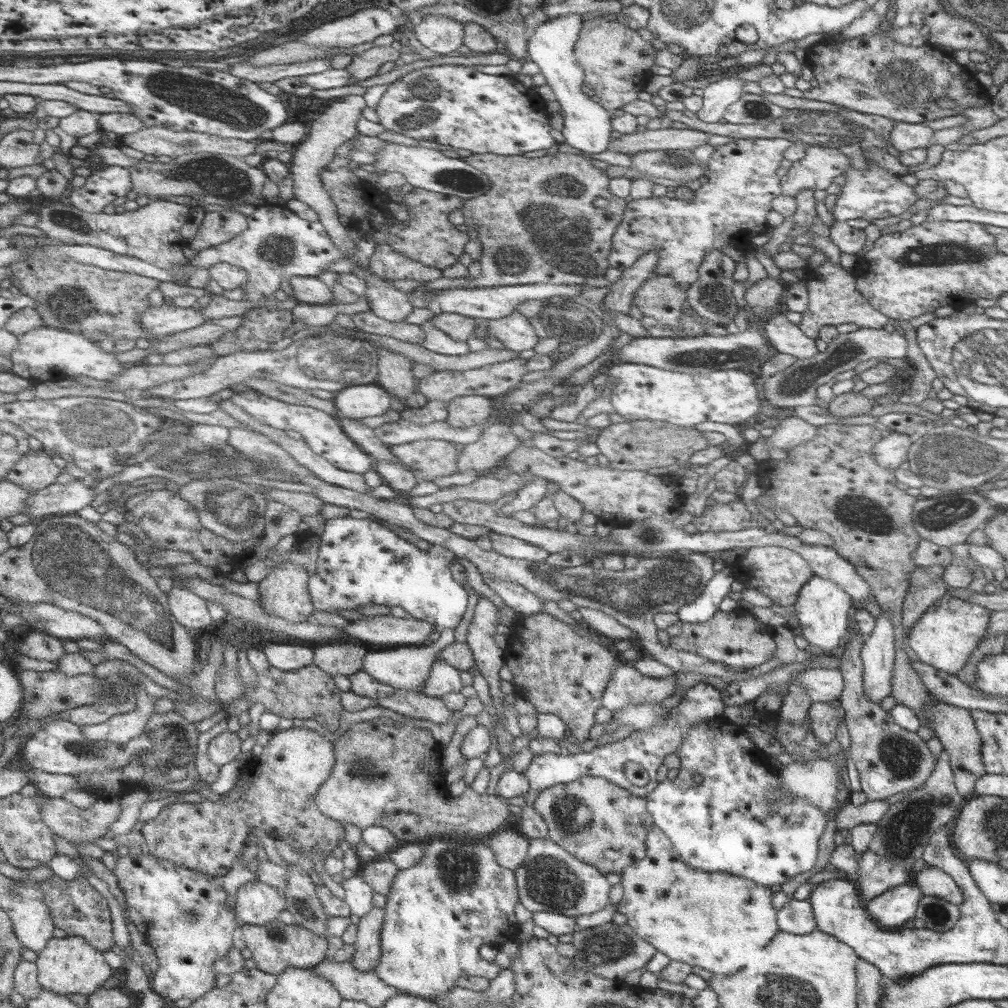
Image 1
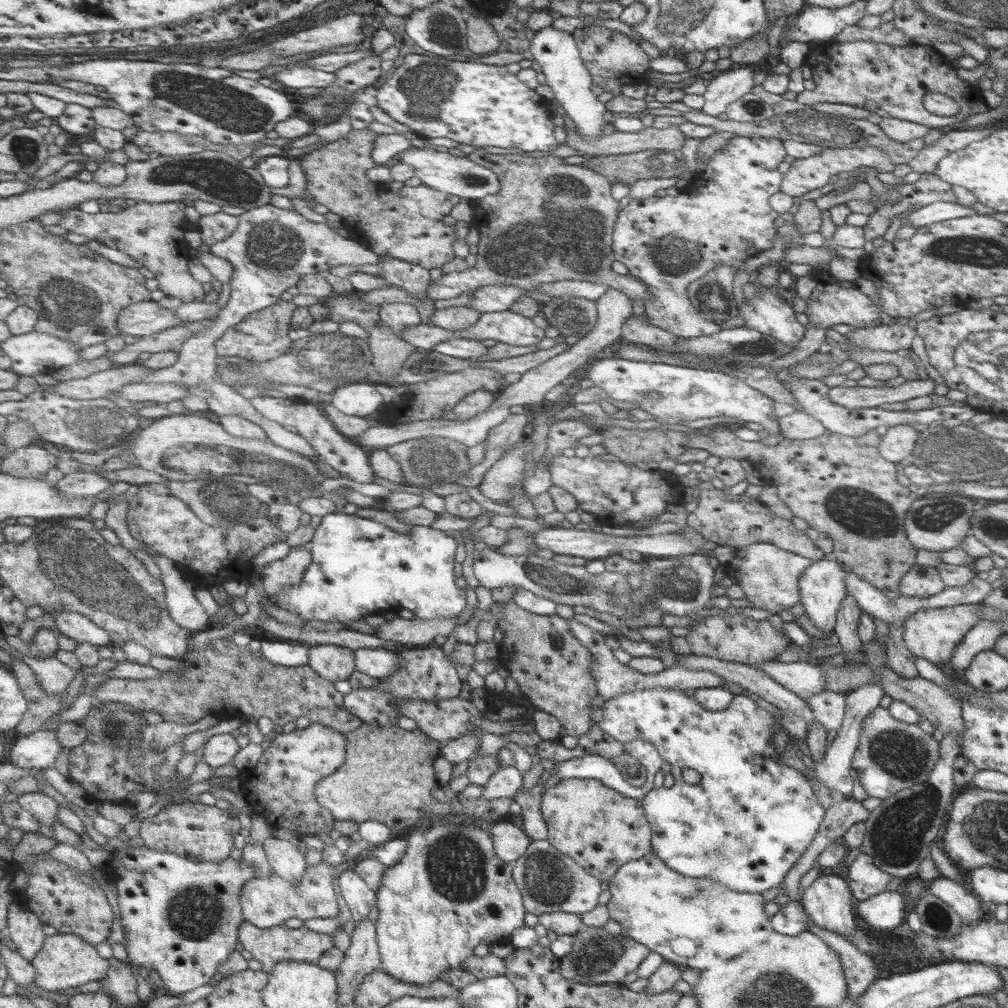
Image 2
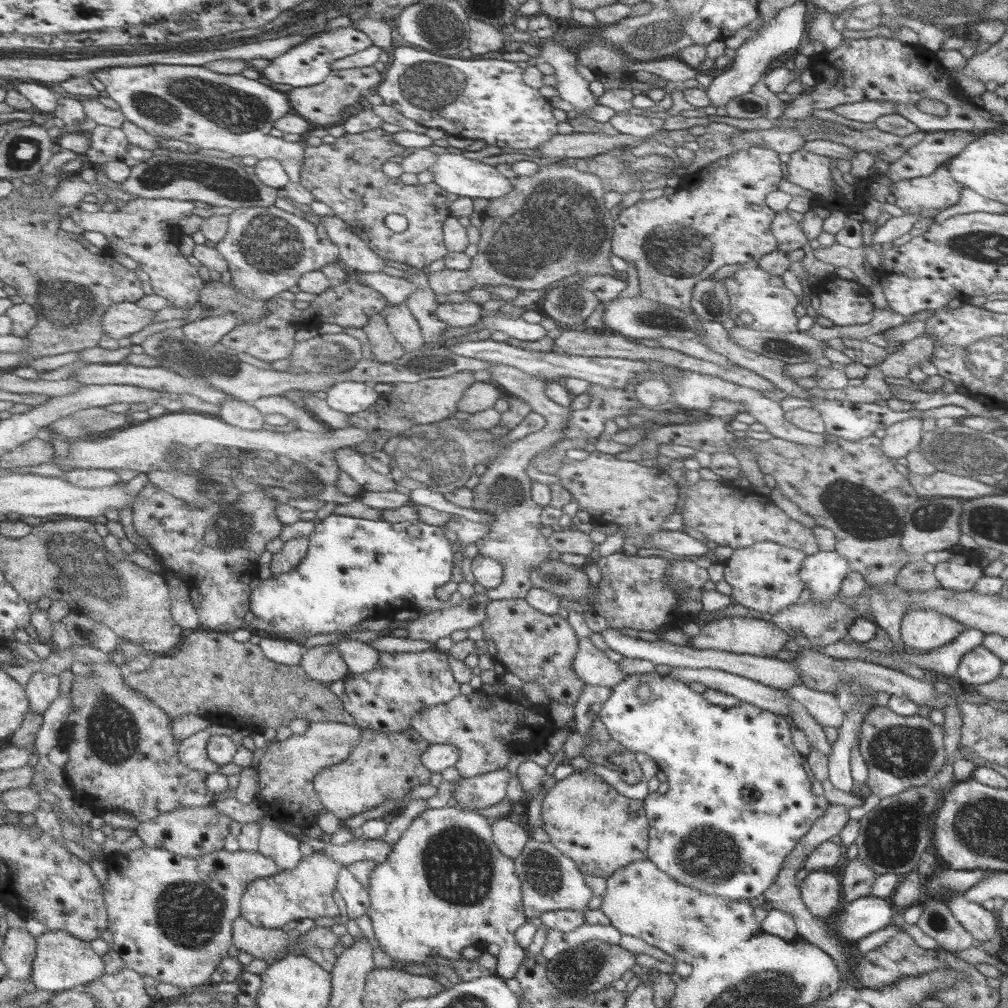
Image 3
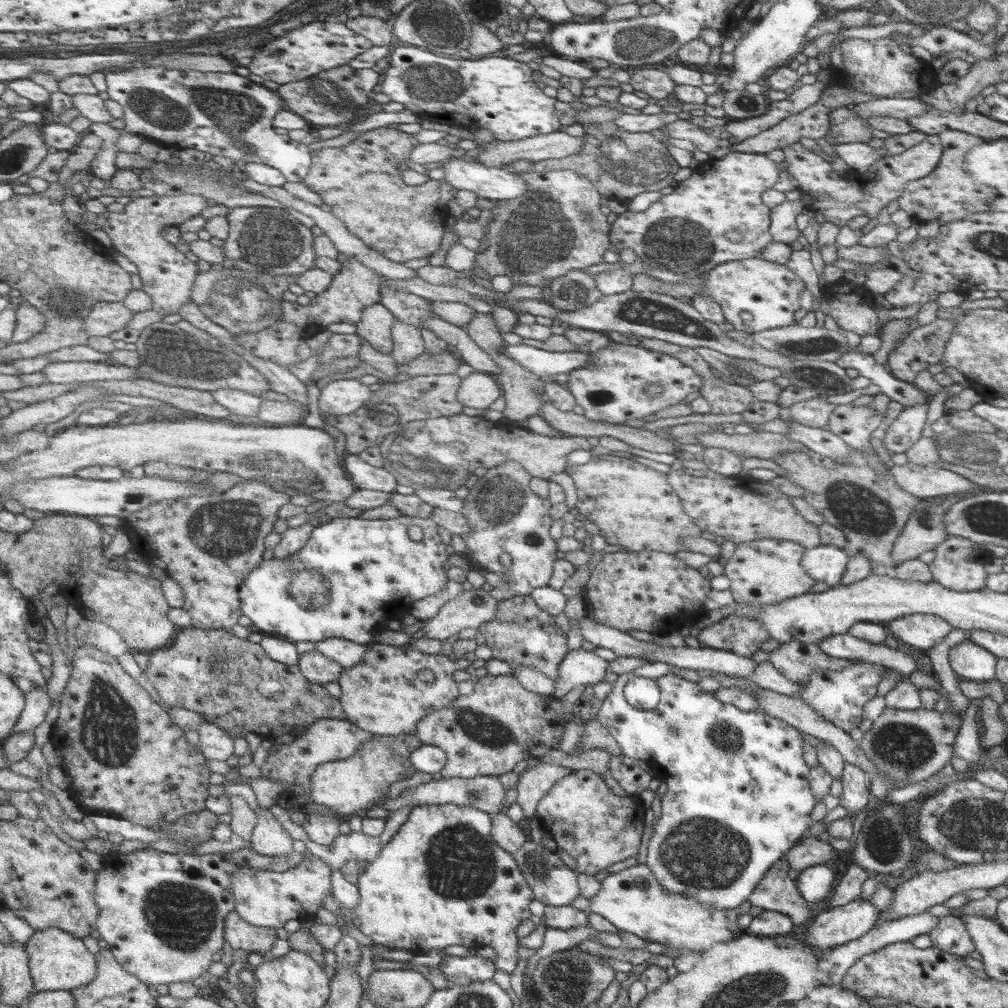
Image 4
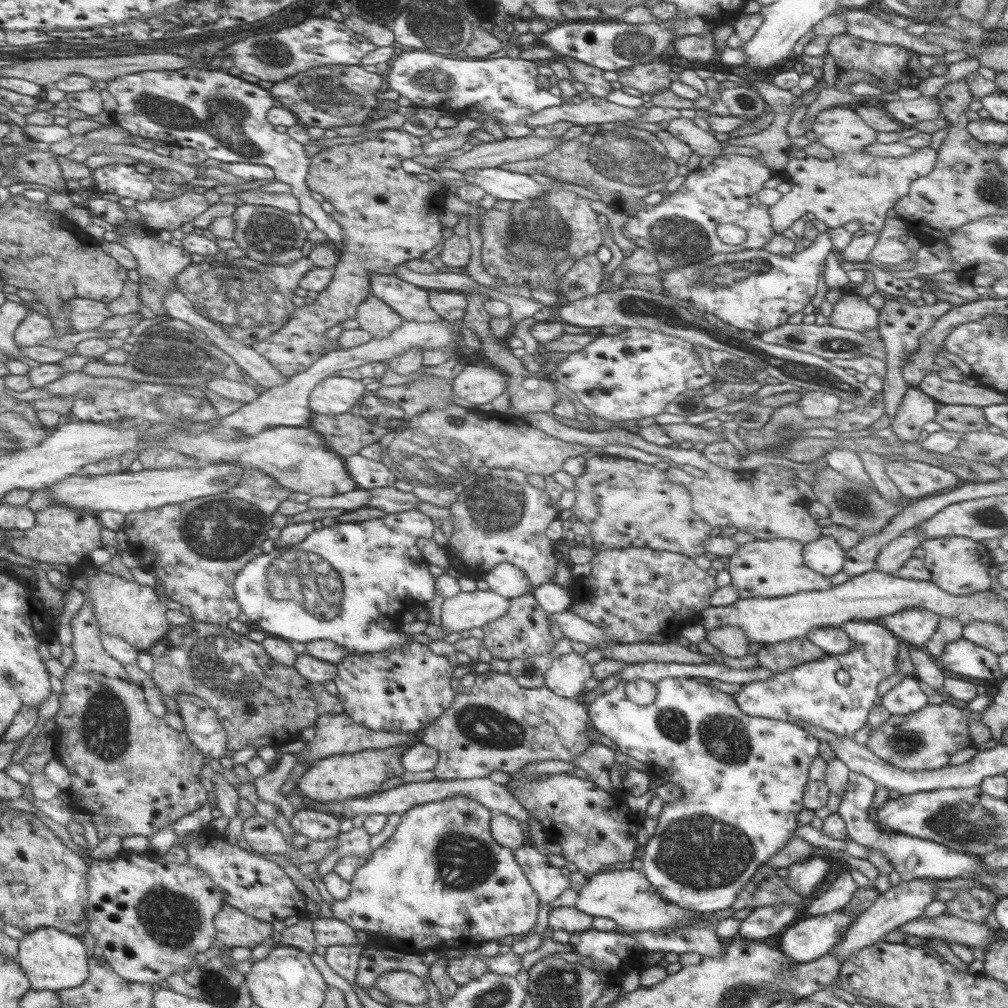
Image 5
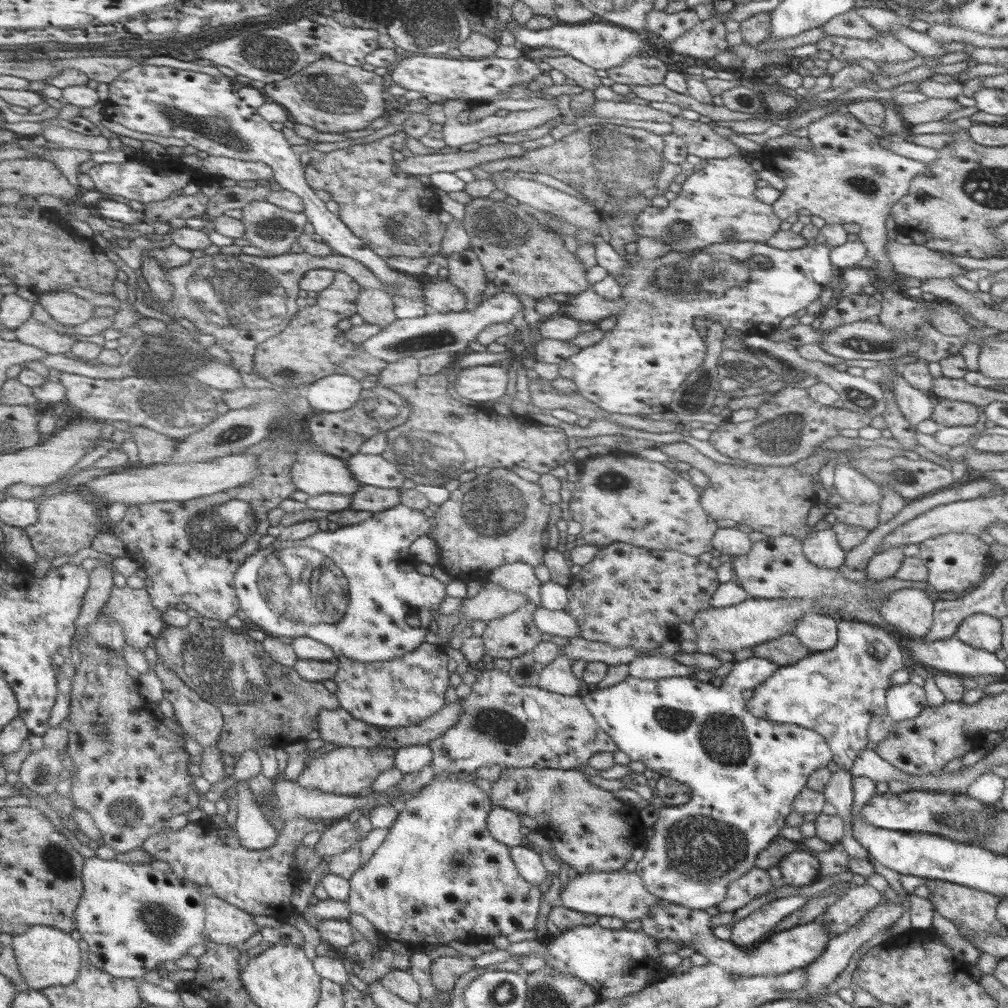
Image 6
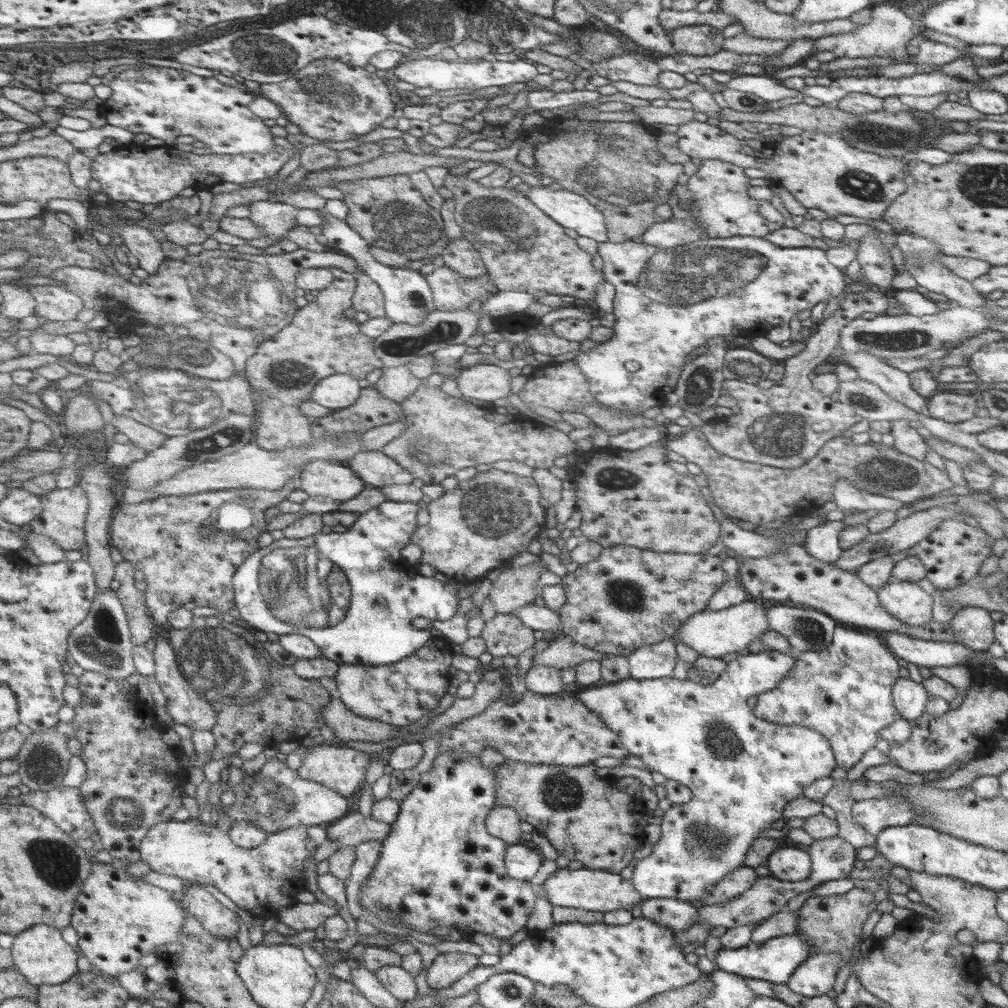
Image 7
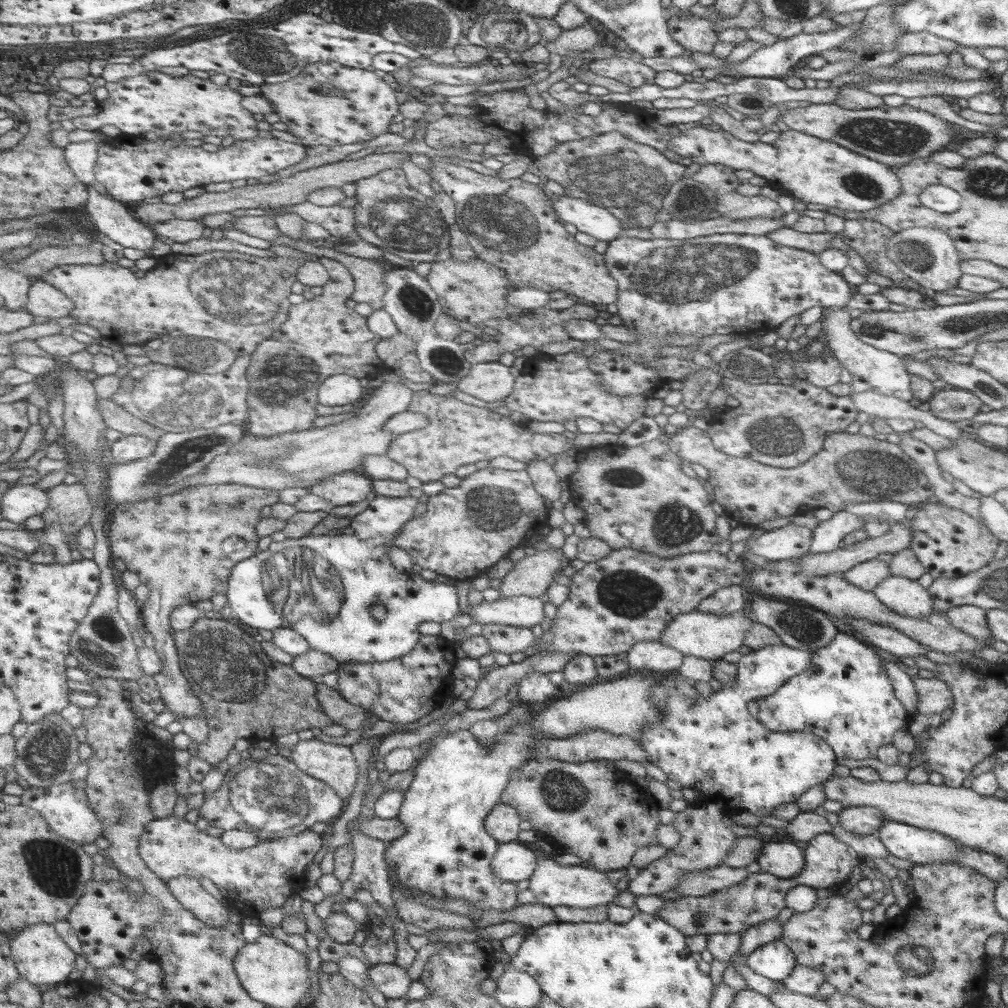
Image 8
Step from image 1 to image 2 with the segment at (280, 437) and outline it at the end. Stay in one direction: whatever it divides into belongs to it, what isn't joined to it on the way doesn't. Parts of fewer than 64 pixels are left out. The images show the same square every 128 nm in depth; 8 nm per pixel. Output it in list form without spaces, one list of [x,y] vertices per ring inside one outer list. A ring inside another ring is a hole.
[[[268,203],[252,208],[252,210],[246,210],[237,217],[238,226],[232,235],[210,246],[210,253],[228,260],[234,267],[234,274],[229,283],[232,294],[228,304],[223,312],[214,318],[215,324],[212,327],[184,340],[184,344],[178,351],[179,358],[172,366],[160,368],[160,370],[148,370],[148,374],[141,382],[184,384],[191,392],[190,395],[205,399],[208,404],[207,409],[218,417],[240,416],[240,418],[246,418],[258,424],[269,440],[281,445],[282,448],[308,456],[310,460],[314,460],[320,472],[324,472],[330,478],[338,478],[339,472],[322,461],[318,452],[303,436],[286,430],[286,427],[277,422],[268,420],[252,407],[249,400],[234,392],[232,387],[219,382],[217,342],[230,328],[242,323],[246,316],[269,308],[272,304],[277,304],[280,295],[287,292],[290,287],[296,287],[305,275],[327,274],[330,268],[336,266],[380,264],[381,256],[366,249],[364,241],[358,242],[342,238],[326,223],[311,222],[295,209],[280,209]]]

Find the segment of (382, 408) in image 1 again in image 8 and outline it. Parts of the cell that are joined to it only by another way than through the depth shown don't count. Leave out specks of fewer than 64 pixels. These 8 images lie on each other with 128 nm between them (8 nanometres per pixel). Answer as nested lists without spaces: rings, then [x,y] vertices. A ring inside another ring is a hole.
[[[335,375],[321,385],[317,403],[326,406],[344,406],[361,403],[362,386],[358,379],[348,375]]]

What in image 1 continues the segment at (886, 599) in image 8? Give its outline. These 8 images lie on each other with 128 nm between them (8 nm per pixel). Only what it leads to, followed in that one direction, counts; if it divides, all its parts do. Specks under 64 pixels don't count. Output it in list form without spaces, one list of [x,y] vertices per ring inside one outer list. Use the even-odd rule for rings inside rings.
[[[946,593],[914,622],[907,632],[907,644],[923,663],[956,675],[989,630],[992,614],[984,605],[968,603]]]

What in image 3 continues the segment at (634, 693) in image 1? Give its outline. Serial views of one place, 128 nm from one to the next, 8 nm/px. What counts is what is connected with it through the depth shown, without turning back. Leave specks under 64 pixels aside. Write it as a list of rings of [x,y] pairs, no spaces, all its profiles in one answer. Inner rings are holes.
[[[590,636],[580,638],[580,650],[573,662],[573,669],[586,685],[612,688],[627,680],[626,672],[622,672],[621,664],[610,656],[610,652],[597,648]],[[672,667],[667,674],[676,680],[685,681],[686,684],[702,684],[707,689],[717,690],[730,696],[735,696],[742,702],[757,705],[758,708],[770,712],[785,714],[791,717],[785,692],[764,686],[747,678],[716,669],[694,669]]]

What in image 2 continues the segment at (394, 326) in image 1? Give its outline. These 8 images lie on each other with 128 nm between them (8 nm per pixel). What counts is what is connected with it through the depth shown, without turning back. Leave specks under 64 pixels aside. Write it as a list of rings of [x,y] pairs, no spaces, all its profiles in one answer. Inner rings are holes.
[[[498,312],[498,313],[487,313],[481,314],[481,318],[474,324],[464,331],[446,331],[438,326],[427,326],[426,324],[420,324],[419,326],[412,326],[411,328],[406,328],[401,334],[399,334],[401,339],[404,339],[408,343],[412,343],[418,350],[431,350],[440,343],[440,341],[445,341],[446,339],[452,339],[454,337],[462,337],[474,340],[496,340],[498,343],[512,344],[512,346],[530,346],[530,344],[537,344],[545,337],[545,331],[536,327],[530,318],[525,318],[520,314],[515,314],[514,312]]]

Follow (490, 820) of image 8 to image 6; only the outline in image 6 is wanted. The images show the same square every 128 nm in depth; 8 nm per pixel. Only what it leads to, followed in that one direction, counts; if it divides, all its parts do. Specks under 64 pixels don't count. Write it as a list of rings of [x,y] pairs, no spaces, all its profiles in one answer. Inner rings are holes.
[[[494,807],[488,818],[490,834],[502,844],[510,847],[520,847],[522,844],[522,834],[520,834],[520,820],[518,813],[509,809]]]

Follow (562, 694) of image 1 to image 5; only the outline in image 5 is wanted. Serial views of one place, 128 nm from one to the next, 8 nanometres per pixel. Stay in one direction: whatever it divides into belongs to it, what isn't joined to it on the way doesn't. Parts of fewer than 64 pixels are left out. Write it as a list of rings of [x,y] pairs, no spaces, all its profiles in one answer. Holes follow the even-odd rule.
[[[532,592],[510,599],[510,609],[496,620],[483,626],[483,644],[493,658],[509,660],[532,656],[548,656],[557,640],[550,633],[549,614],[540,606]]]

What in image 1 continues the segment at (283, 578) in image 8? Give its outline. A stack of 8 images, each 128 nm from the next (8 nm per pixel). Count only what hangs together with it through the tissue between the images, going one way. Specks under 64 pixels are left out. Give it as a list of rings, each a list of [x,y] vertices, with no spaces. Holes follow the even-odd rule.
[[[349,516],[344,518],[332,518],[332,520],[326,520],[326,526],[324,526],[324,532],[320,541],[320,548],[318,550],[318,570],[314,576],[310,576],[308,580],[308,591],[310,591],[310,599],[312,599],[312,606],[316,611],[330,612],[330,614],[342,614],[341,610],[358,610],[363,604],[382,604],[382,606],[402,606],[410,616],[417,618],[418,620],[424,620],[430,624],[434,624],[439,630],[445,628],[456,628],[462,620],[462,614],[466,612],[466,606],[468,606],[468,592],[460,586],[460,583],[456,581],[453,573],[450,570],[450,563],[454,562],[455,554],[444,546],[436,546],[430,544],[428,549],[420,549],[417,545],[410,544],[410,542],[399,538],[394,532],[391,532],[388,528],[385,528],[377,519],[366,518],[357,519]]]

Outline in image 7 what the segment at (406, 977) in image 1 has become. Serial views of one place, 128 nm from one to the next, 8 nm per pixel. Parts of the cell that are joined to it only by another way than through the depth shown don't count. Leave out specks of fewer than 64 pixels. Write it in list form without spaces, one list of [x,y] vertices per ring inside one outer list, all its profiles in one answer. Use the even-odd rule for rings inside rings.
[[[456,753],[438,754],[431,770],[420,777],[418,786],[400,802],[400,813],[391,824],[390,834],[383,840],[373,874],[362,882],[359,904],[380,922],[394,925],[394,918],[400,918],[403,927],[418,930],[420,934],[432,934],[438,926],[454,926],[460,931],[466,927],[499,940],[511,938],[526,927],[528,918],[535,912],[537,889],[530,881],[509,876],[505,864],[509,844],[491,834],[485,824],[497,805],[495,770],[484,768],[476,755],[462,760],[454,755]],[[316,901],[312,904],[296,902],[290,907],[281,908],[277,913],[280,923],[286,924],[301,933],[304,930],[315,930],[328,917],[336,916],[334,907]]]

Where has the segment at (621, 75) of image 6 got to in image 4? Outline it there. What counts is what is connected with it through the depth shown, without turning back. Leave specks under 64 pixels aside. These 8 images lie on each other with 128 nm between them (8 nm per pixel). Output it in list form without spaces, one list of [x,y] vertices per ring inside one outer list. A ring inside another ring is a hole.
[[[659,66],[631,68],[629,73],[630,79],[628,82],[634,90],[646,92],[656,100],[666,99],[674,93],[675,82]]]

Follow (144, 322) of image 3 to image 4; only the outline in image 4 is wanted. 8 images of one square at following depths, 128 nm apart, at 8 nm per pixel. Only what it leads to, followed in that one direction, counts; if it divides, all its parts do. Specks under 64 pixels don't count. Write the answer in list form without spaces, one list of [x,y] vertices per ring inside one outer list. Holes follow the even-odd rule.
[[[102,302],[96,303],[96,307],[87,317],[88,333],[96,337],[112,337],[116,332],[121,332],[130,327],[130,320],[135,318],[135,313],[130,311],[129,306],[122,302]]]

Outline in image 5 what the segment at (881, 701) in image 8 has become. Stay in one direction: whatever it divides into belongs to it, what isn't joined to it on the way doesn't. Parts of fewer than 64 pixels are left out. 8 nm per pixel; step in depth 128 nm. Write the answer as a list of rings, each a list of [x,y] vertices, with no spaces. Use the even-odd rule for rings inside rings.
[[[850,621],[843,623],[842,629],[850,635],[854,648],[846,654],[846,658],[850,658],[850,664],[856,670],[843,669],[843,674],[847,677],[847,681],[840,684],[839,678],[836,678],[838,670],[830,670],[830,658],[822,658],[822,660],[814,660],[800,664],[797,667],[790,668],[788,671],[777,671],[772,674],[772,678],[768,680],[758,680],[750,684],[742,685],[742,689],[731,696],[737,701],[743,713],[749,716],[765,717],[769,720],[784,720],[791,724],[812,724],[819,728],[824,728],[839,738],[854,739],[854,732],[860,730],[862,726],[866,726],[866,716],[870,712],[870,708],[874,704],[880,704],[880,696],[878,696],[878,684],[886,678],[896,674],[896,663],[898,663],[898,640],[892,636],[890,629],[878,626],[878,621]]]

